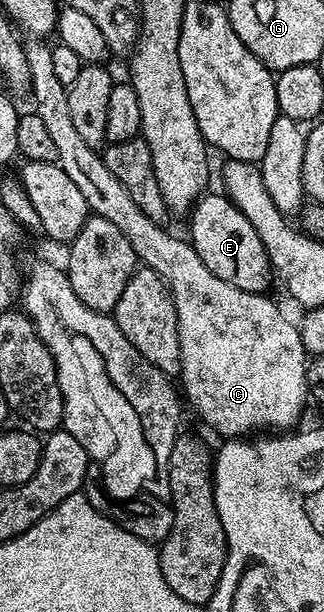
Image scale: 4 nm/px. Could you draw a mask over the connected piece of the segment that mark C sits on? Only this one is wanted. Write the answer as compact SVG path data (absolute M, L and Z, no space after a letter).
M42 40L25 43L33 113L44 120L56 143L58 167L68 172L91 211L116 224L116 228L128 236L128 244L132 244L139 263L166 279L176 304L182 357L180 390L185 401L190 401L195 412L226 440L242 440L259 432L286 432L297 427L302 409L308 403L308 355L298 326L282 315L281 308L270 296L244 292L220 280L220 276L212 276L185 237L169 234L165 225L144 216L136 200L128 196L128 188L108 172L101 153L88 148L76 132L68 112L67 87L56 80L52 49L46 44Z

